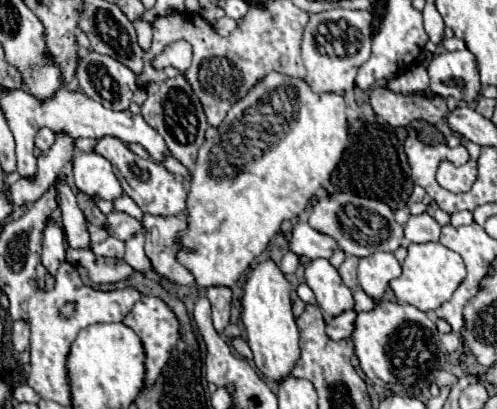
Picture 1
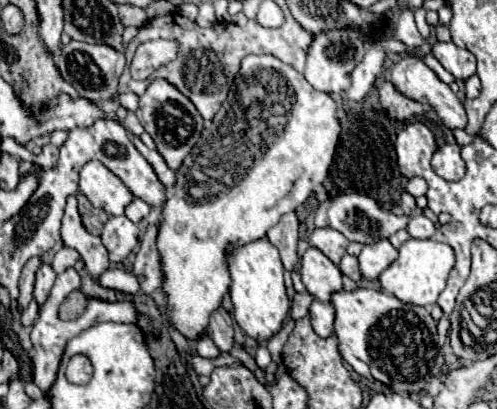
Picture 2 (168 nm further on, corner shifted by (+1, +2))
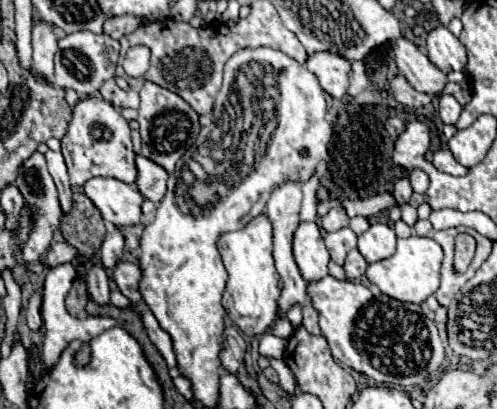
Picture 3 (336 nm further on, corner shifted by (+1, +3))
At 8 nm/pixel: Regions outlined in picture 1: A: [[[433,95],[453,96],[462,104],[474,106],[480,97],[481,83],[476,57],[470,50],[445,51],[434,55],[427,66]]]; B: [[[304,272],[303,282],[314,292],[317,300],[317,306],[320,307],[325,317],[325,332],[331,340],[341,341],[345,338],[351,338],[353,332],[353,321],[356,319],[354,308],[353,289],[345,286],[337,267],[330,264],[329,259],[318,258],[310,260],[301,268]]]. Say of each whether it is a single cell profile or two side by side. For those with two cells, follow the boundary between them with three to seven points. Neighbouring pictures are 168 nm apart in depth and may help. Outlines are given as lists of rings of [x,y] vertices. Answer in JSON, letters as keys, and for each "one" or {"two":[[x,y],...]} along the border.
{"A":"one","B":{"two":[[352,309],[345,309],[325,319]]}}

